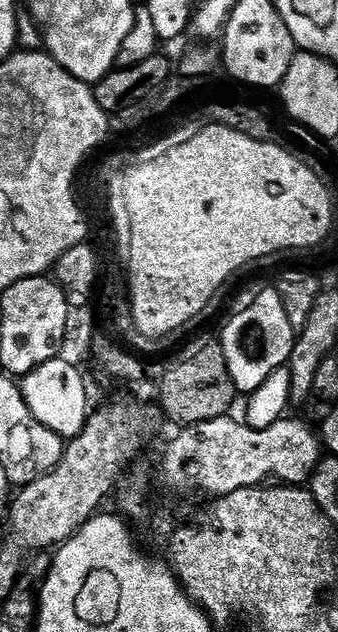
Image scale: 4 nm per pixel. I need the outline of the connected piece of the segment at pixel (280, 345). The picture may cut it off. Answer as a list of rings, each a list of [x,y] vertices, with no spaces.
[[[276,287],[263,289],[242,312],[235,313],[226,322],[219,343],[238,393],[252,394],[275,370],[286,367],[294,339],[295,330],[287,319],[287,310],[283,310],[283,298],[279,298]]]

